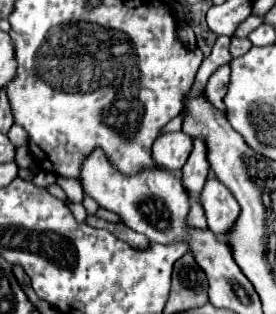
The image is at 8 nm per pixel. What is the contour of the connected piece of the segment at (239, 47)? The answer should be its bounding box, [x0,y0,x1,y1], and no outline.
[230,37,252,57]

